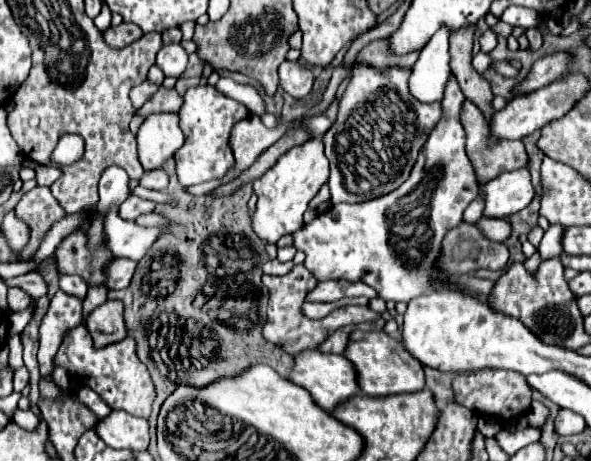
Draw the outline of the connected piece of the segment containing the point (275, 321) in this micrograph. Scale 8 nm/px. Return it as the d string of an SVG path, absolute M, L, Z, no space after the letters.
M302 264L294 266L292 272L288 272L286 276L262 276L264 286L270 292L270 304L268 304L268 320L262 328L262 336L264 340L280 346L284 352L288 354L298 354L302 350L310 350L310 348L318 348L328 334L332 334L334 330L338 330L340 326L346 324L360 324L360 322L368 322L368 320L376 320L378 314L372 312L368 306L350 306L350 308L340 308L330 312L326 318L322 320L310 320L310 318L302 318L300 314L300 306L306 300L306 280L314 278Z

